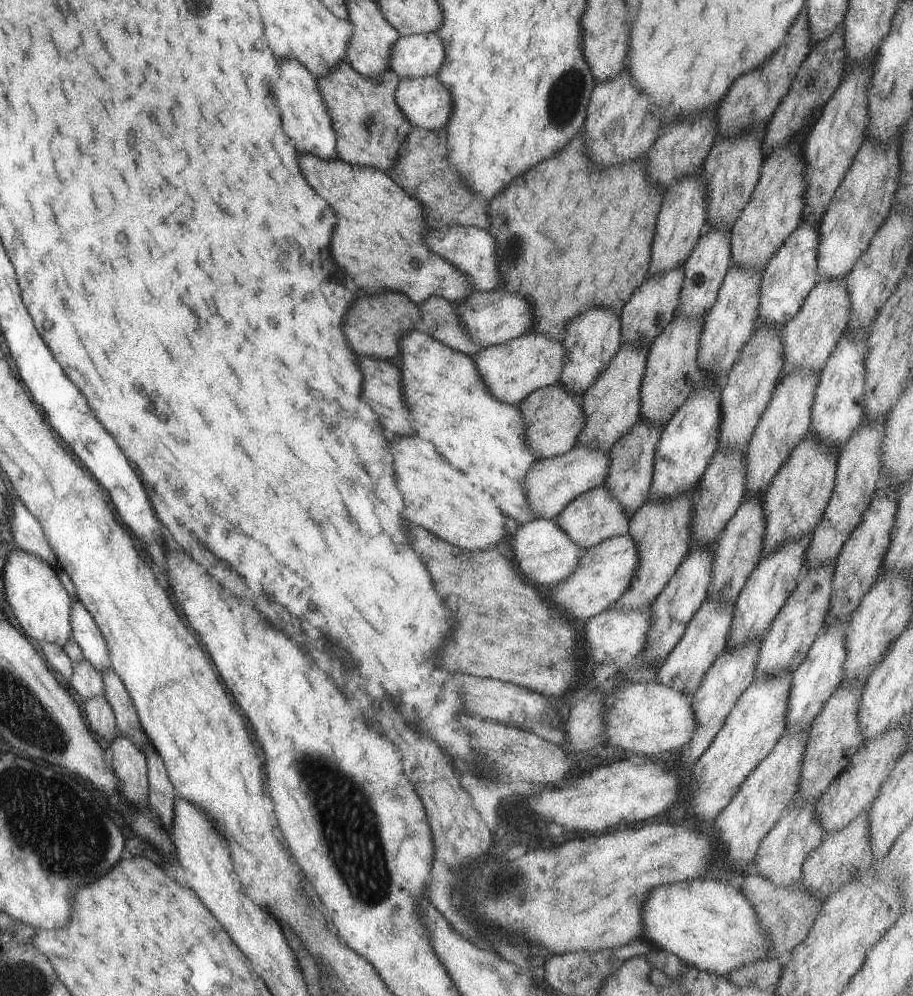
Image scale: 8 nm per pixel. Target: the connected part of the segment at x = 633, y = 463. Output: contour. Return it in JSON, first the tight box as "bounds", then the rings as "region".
{"bounds":[603,418,661,520],"region":[[[639,418],[631,428],[625,431],[608,450],[608,471],[603,486],[610,497],[616,501],[623,516],[627,520],[631,515],[647,502],[648,490],[653,474],[654,450],[657,446],[661,430],[648,421]]]}

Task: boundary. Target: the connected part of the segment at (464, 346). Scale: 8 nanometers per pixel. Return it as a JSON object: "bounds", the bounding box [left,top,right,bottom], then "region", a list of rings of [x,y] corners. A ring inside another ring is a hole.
{"bounds":[415,296,483,356],"region":[[[430,296],[415,306],[418,310],[415,327],[417,330],[469,356],[483,348],[462,328],[462,323],[458,320],[457,313],[448,300]]]}

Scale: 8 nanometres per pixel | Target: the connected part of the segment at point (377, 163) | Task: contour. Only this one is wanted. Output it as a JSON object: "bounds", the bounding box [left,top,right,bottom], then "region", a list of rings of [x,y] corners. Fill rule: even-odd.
{"bounds":[316,60,411,173],"region":[[[347,60],[339,61],[326,75],[316,78],[319,94],[324,100],[335,133],[336,147],[334,152],[339,160],[351,165],[357,164],[360,167],[377,168],[385,173],[396,162],[399,145],[405,140],[406,134],[411,128],[410,122],[394,101],[394,90],[399,79],[400,76],[391,69],[385,69],[373,78],[361,76],[350,67]]]}

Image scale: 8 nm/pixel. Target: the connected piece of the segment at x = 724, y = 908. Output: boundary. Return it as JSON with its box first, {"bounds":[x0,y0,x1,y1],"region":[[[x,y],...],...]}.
{"bounds":[642,877,766,977],"region":[[[704,877],[654,886],[645,898],[642,934],[651,946],[674,954],[685,965],[724,977],[730,970],[766,956],[766,936],[741,891]]]}

